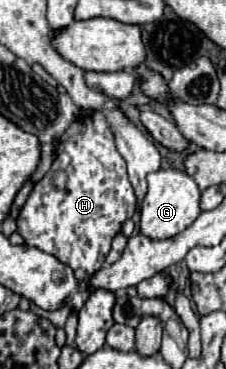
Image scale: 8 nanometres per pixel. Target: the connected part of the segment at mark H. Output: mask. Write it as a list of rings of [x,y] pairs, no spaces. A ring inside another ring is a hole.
[[[93,112],[91,116],[83,116],[75,120],[69,126],[69,132],[65,132],[59,138],[55,152],[57,156],[51,164],[51,170],[35,184],[31,196],[27,198],[17,218],[17,232],[23,236],[27,246],[35,246],[35,248],[41,248],[43,252],[57,256],[63,264],[73,268],[79,280],[87,280],[103,266],[105,256],[111,248],[111,240],[115,238],[115,234],[119,234],[123,222],[135,214],[137,198],[125,172],[125,160],[117,152],[113,134],[109,132],[109,126],[105,122],[105,116],[101,116],[101,112]],[[57,170],[65,170],[69,176],[65,190],[57,190],[51,186],[51,176]]]

